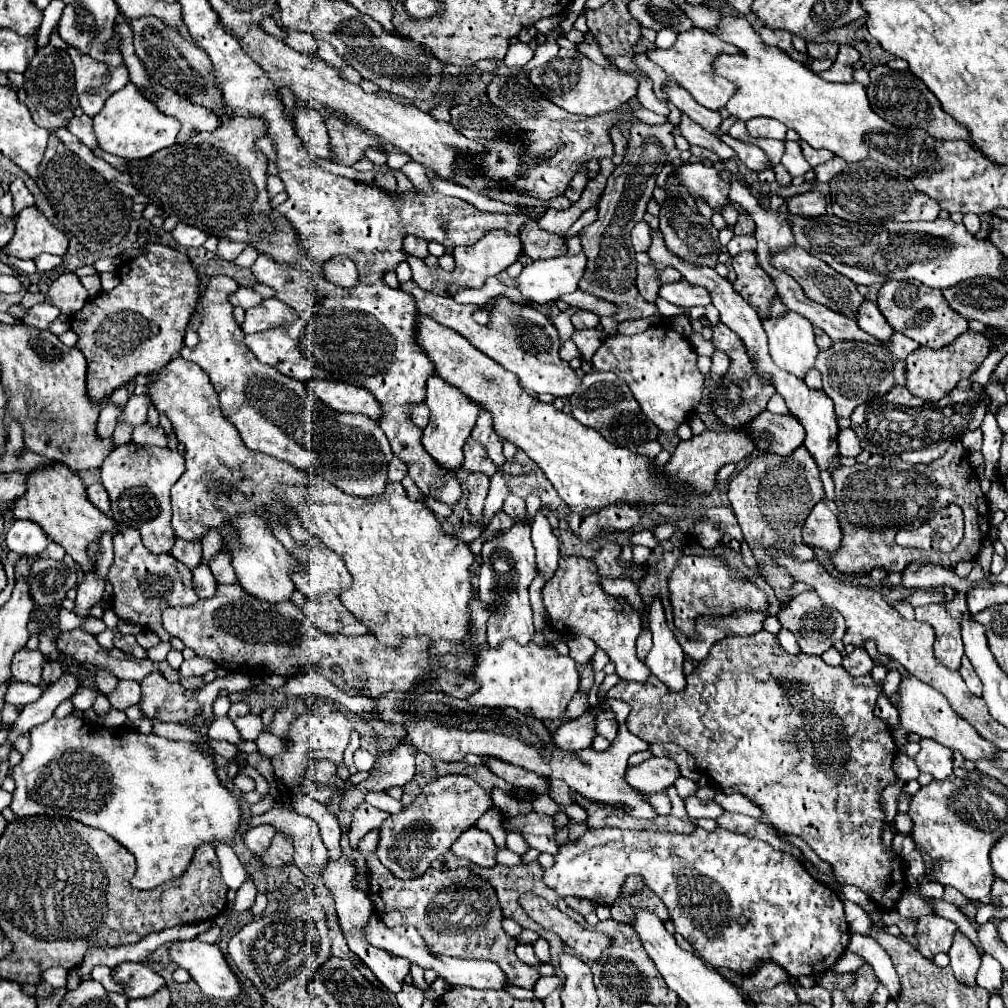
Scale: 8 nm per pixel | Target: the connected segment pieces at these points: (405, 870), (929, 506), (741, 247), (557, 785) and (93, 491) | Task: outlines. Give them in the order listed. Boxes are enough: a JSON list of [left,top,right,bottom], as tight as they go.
[[377,774,493,880],[831,442,989,576],[727,235,757,257],[549,780,571,804],[87,484,109,514]]

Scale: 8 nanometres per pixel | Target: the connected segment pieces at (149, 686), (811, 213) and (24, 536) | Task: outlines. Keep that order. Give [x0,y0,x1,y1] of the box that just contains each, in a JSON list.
[[139,672,223,726],[787,192,825,218],[5,520,47,558]]

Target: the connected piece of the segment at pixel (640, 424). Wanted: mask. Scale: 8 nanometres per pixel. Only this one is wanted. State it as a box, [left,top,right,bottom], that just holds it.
[569,370,659,450]

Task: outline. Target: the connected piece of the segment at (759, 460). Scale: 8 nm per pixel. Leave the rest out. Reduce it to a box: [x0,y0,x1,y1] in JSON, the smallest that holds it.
[727,446,825,602]

